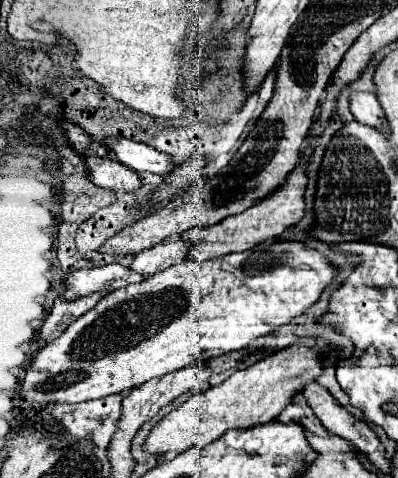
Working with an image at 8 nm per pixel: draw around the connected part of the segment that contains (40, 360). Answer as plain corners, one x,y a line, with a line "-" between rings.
269,240
247,252
223,256
205,264
187,260
165,268
163,272
119,292
103,296
95,308
77,318
69,328
37,352
27,366
27,374
19,384
19,396
35,404
77,404
109,394
129,392
151,378
181,370
195,362
207,362
221,354
239,350
259,336
291,322
303,314
323,288
331,284
337,268
331,266
317,250
303,242

